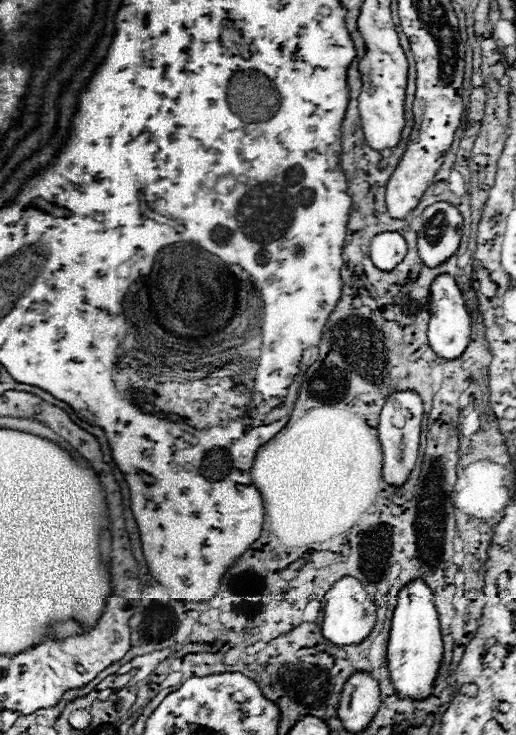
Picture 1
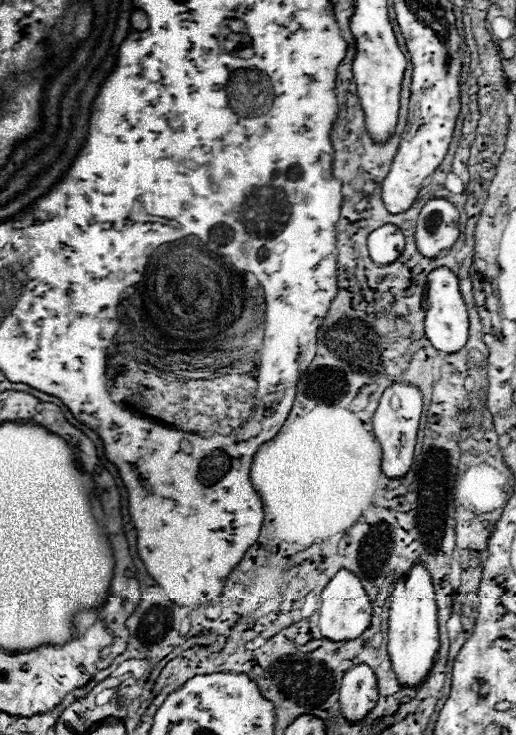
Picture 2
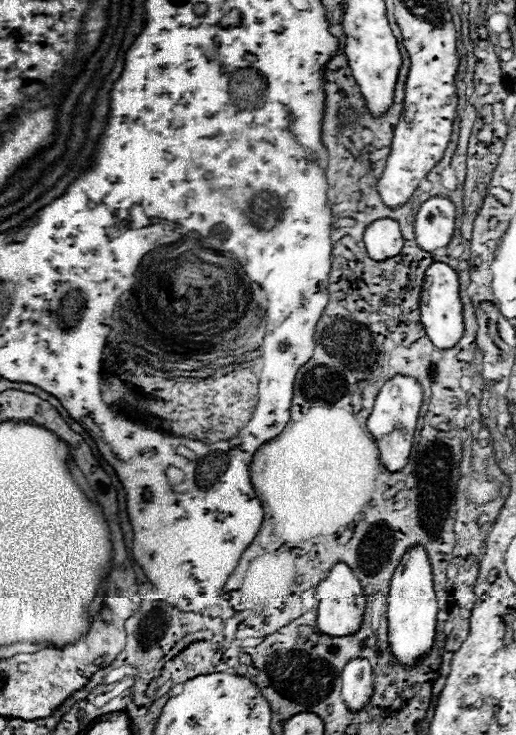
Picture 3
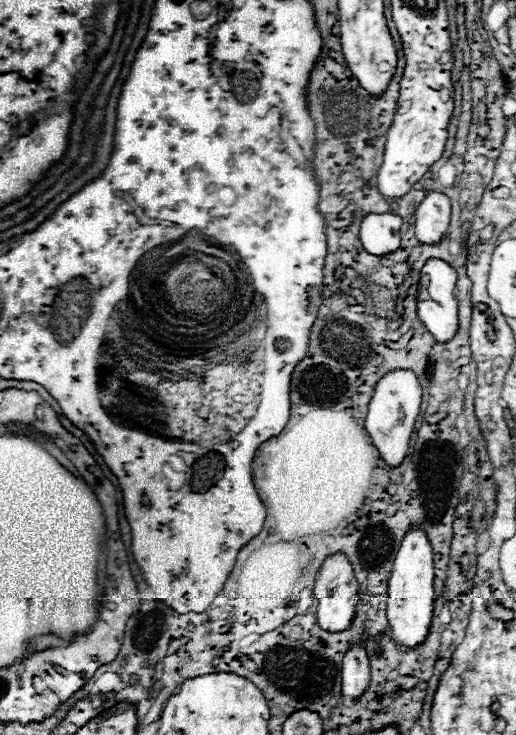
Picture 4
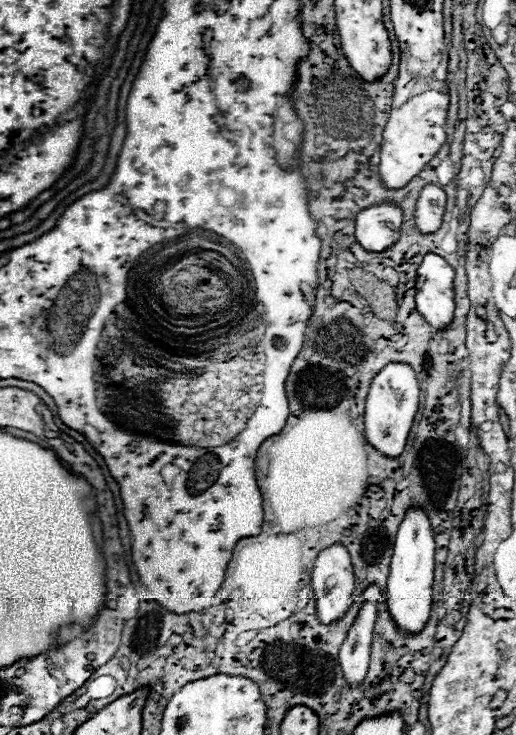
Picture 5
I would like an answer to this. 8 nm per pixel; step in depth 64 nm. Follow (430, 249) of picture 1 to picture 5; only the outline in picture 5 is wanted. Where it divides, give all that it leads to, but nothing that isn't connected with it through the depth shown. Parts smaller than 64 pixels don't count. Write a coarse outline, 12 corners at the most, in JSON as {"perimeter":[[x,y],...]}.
{"perimeter":[[426,184],[416,202],[416,226],[442,224],[446,192]]}

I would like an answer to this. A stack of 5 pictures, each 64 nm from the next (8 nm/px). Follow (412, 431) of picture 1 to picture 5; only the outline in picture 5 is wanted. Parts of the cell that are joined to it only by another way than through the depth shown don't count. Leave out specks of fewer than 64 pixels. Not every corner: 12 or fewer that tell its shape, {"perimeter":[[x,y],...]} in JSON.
{"perimeter":[[386,364],[366,396],[366,440],[398,456],[420,404],[414,370]]}

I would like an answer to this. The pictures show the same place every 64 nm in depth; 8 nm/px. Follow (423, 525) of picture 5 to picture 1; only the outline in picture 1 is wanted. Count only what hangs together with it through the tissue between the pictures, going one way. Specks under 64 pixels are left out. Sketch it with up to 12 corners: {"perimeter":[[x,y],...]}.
{"perimeter":[[400,590],[388,670],[396,692],[426,698],[442,634],[432,592]]}

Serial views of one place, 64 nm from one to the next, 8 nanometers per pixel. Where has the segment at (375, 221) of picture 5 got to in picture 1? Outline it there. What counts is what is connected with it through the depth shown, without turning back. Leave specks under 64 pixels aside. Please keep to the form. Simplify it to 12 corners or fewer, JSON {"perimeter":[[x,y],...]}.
{"perimeter":[[400,232],[370,240],[370,258],[380,270],[392,270],[404,256]]}

